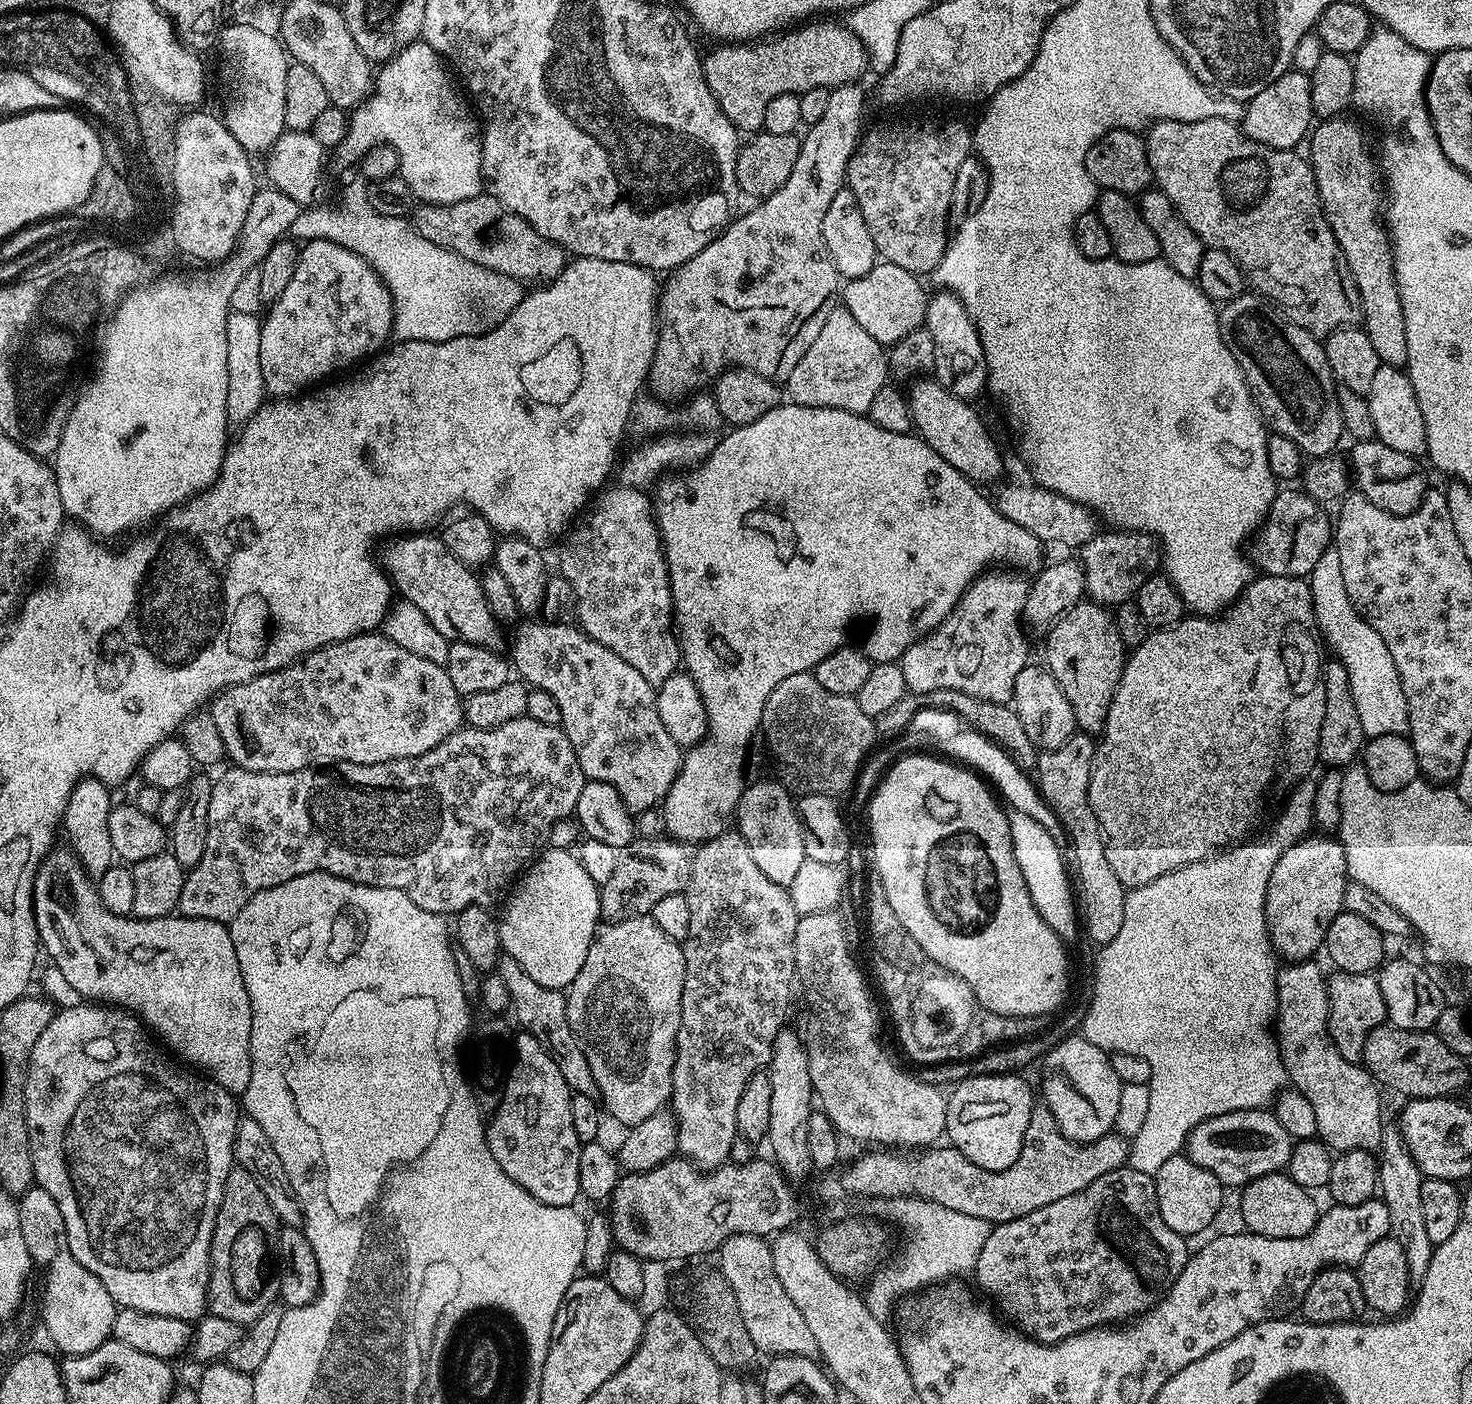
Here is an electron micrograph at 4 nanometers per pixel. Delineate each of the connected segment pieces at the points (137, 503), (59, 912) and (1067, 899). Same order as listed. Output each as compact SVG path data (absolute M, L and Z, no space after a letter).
M275 190L257 191L254 201L254 224L256 220L256 236L245 235L237 239L234 251L223 257L220 264L213 270L212 276L195 276L189 274L182 282L165 282L148 287L148 292L131 292L120 299L111 313L112 321L104 332L104 341L100 344L100 361L96 364L96 373L88 384L88 389L81 391L76 397L76 404L72 407L70 418L64 427L62 442L58 446L54 457L54 471L58 482L58 494L62 498L62 506L69 517L72 516L77 525L83 526L97 538L103 536L120 536L147 520L155 521L163 517L165 512L171 512L178 504L209 488L220 474L220 467L224 461L224 453L230 443L230 425L226 414L226 318L233 307L232 295L240 288L244 275L255 269L261 260L270 254L270 246L285 239L292 232L292 223L298 218L302 210L301 204L294 202L286 194Z
M67 846L53 847L41 862L36 872L36 885L32 888L32 914L43 951L44 948L48 951L61 978L80 995L77 997L104 1006L115 1006L139 1018L185 1060L185 1065L199 1070L226 1091L243 1094L246 1086L250 1086L250 994L246 994L246 982L242 982L232 933L221 921L195 920L179 914L157 920L115 916L102 906L97 885Z
M1013 808L1007 813L1015 861L1022 870L1031 901L1042 915L1043 921L1058 934L1061 940L1071 942L1076 936L1076 928L1078 930L1078 910L1075 906L1072 882L1069 873L1068 876L1066 874L1062 858L1063 851L1050 837L1050 834L1034 821L1034 818Z

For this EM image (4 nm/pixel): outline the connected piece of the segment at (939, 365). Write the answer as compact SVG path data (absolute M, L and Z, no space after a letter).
M940 290L937 293L937 296L933 295L929 299L928 313L924 319L930 338L934 338L934 378L942 387L950 390L950 394L954 394L958 398L969 402L975 401L975 396L980 391L982 393L985 391L988 382L988 367L986 366L986 358L982 350L980 335L970 318L970 314L966 310L966 306L956 297L955 292Z

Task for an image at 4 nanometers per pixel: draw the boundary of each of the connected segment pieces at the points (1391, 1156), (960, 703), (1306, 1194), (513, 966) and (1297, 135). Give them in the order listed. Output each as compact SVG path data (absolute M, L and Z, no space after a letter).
M1392 1126L1385 1127L1384 1137L1380 1140L1378 1163L1380 1165L1378 1192L1386 1210L1390 1210L1391 1235L1402 1246L1402 1250L1406 1250L1409 1277L1419 1282L1423 1280L1430 1266L1434 1247L1426 1235L1426 1226L1422 1223L1422 1182L1426 1177L1414 1162L1410 1150L1404 1144L1403 1136Z
M934 690L933 692L913 692L902 698L894 710L886 710L886 714L874 717L877 737L895 738L904 732L914 714L927 708L941 708L943 712L954 712L967 727L976 729L987 736L992 743L1003 748L1010 757L1011 763L1023 772L1031 773L1036 766L1038 749L1030 742L1026 730L1022 727L1022 718L1018 718L1015 707L998 702L986 702L982 698L974 698L972 694L962 694L958 690Z
M1283 1171L1270 1172L1260 1178L1254 1178L1249 1184L1243 1185L1240 1196L1240 1216L1244 1219L1243 1227L1249 1232L1266 1238L1302 1238L1310 1230L1314 1230L1316 1221L1320 1219L1321 1209L1316 1208L1316 1200L1311 1191L1298 1182L1294 1182Z
M507 954L501 955L498 974L502 978L502 982L506 982L506 990L510 990L512 995L511 1011L516 1012L519 1027L543 1039L554 1062L558 1062L558 1071L562 1073L562 1078L566 1078L566 1086L570 1086L570 1090L575 1095L599 1097L600 1091L594 1082L590 1062L586 1062L584 1048L570 1026L565 993L561 989L547 988L539 982L534 982L534 978L530 978L530 974L526 974L526 970L522 970L522 966L518 966L516 959Z
M1289 70L1282 74L1282 78L1266 86L1266 90L1262 90L1254 99L1247 101L1242 131L1257 145L1292 150L1303 136L1305 139L1309 135L1313 124L1312 82L1309 73Z

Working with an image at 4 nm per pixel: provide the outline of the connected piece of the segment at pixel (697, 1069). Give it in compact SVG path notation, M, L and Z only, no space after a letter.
M725 830L722 834L718 834L713 840L705 840L695 849L692 857L692 869L690 870L690 878L688 879L688 886L686 895L690 902L690 934L682 941L684 949L684 989L682 990L682 1018L680 1019L680 1029L678 1030L678 1038L676 1039L676 1061L674 1062L674 1070L672 1071L672 1099L670 1101L671 1111L674 1113L676 1122L676 1147L679 1155L683 1159L692 1161L697 1168L701 1170L715 1170L721 1164L728 1160L730 1154L730 1146L738 1139L736 1130L736 1119L738 1118L738 1098L742 1098L742 1090L746 1090L746 1082L750 1082L750 1078L755 1072L767 1069L768 1063L772 1060L772 1051L774 1050L774 1038L778 1038L780 1029L785 1027L788 1016L788 1003L792 1000L792 984L794 988L794 981L797 979L796 974L796 955L794 954L794 930L798 926L800 916L794 910L794 902L790 898L787 887L779 885L778 882L771 881L770 878L762 872L761 867L754 862L754 855L750 852L750 846L747 845L746 838L743 837L737 830Z

